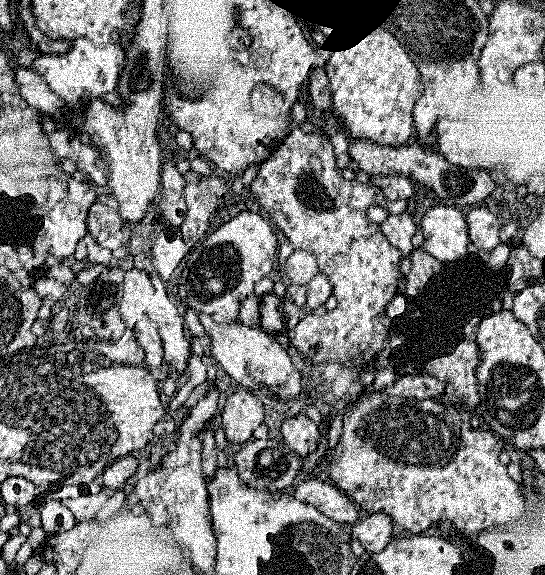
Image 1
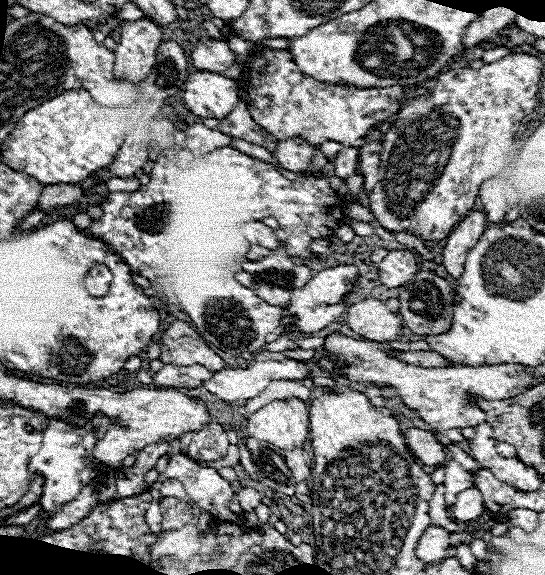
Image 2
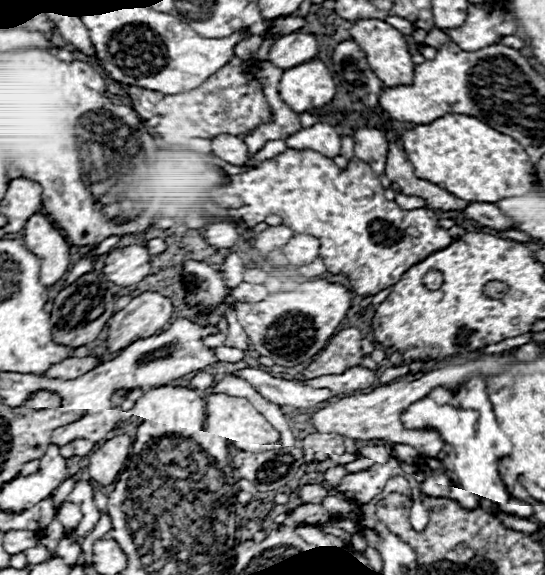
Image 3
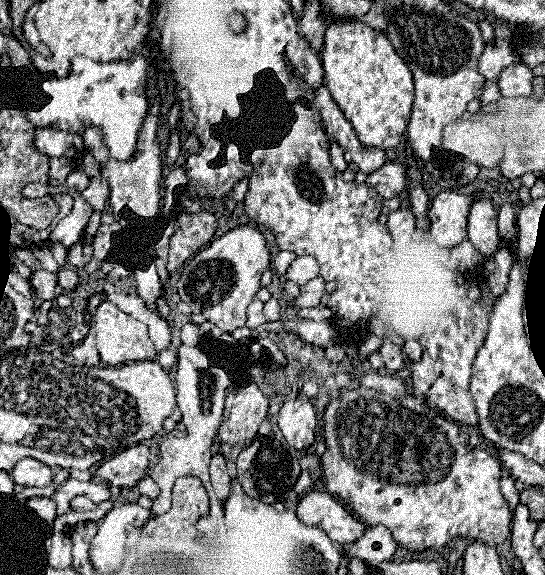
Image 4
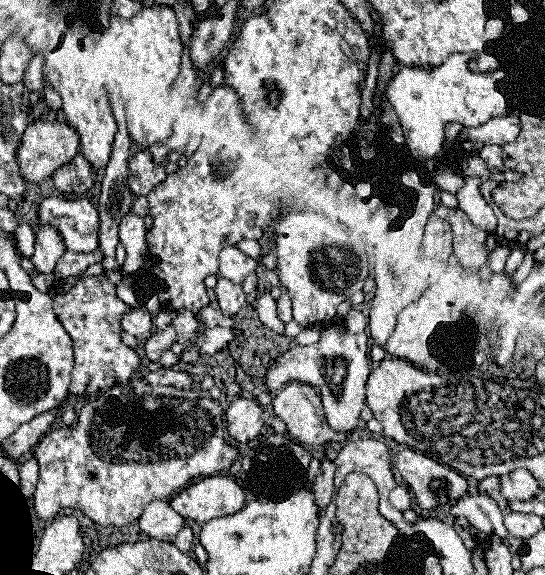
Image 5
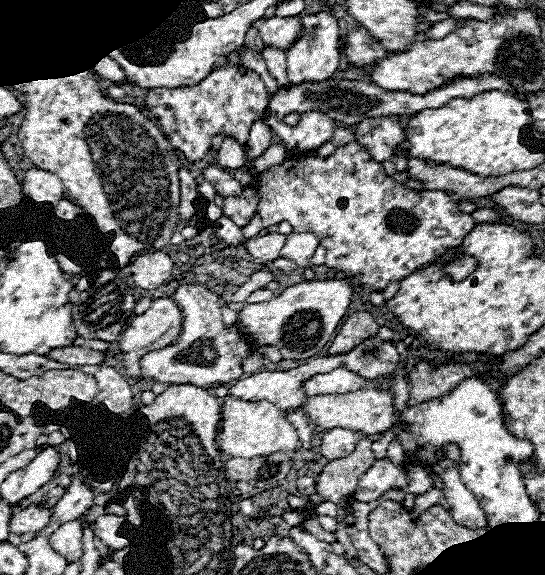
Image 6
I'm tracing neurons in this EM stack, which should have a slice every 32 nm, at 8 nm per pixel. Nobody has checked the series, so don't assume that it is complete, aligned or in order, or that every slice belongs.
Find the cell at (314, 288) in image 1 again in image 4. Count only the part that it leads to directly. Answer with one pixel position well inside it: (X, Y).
(310, 292)

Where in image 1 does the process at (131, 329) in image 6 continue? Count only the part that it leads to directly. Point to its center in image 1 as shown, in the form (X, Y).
(243, 412)

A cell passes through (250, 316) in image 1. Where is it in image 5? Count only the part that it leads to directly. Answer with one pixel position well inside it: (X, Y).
(284, 304)

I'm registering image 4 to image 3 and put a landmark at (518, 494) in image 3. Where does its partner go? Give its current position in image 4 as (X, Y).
(37, 63)

